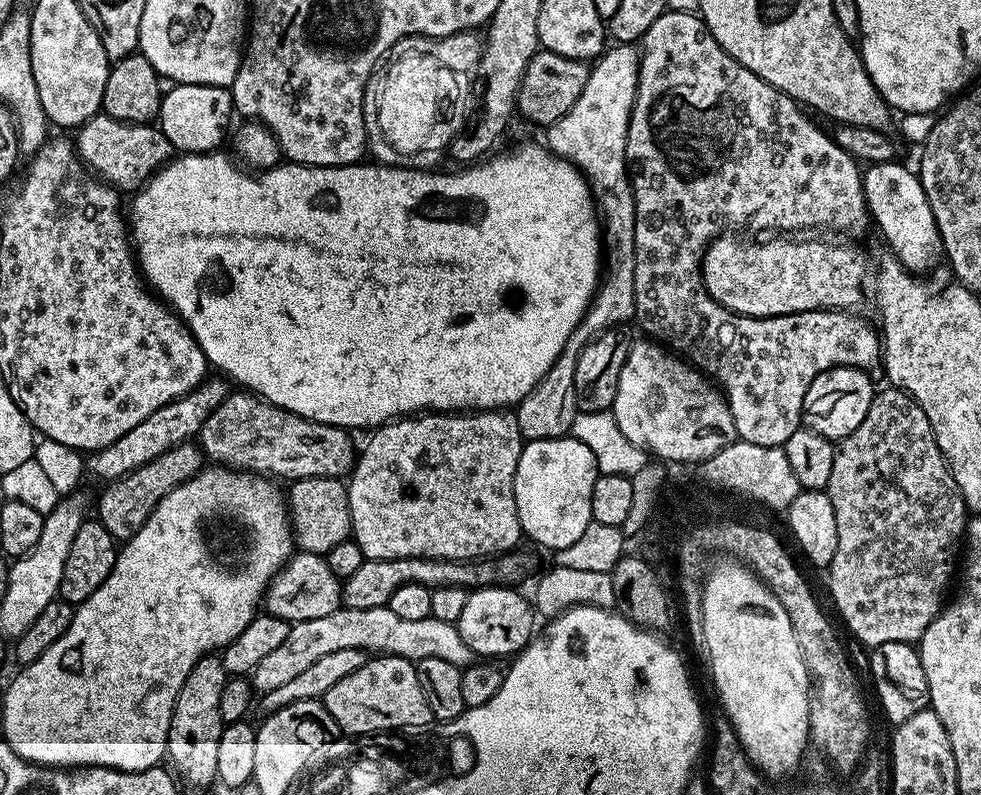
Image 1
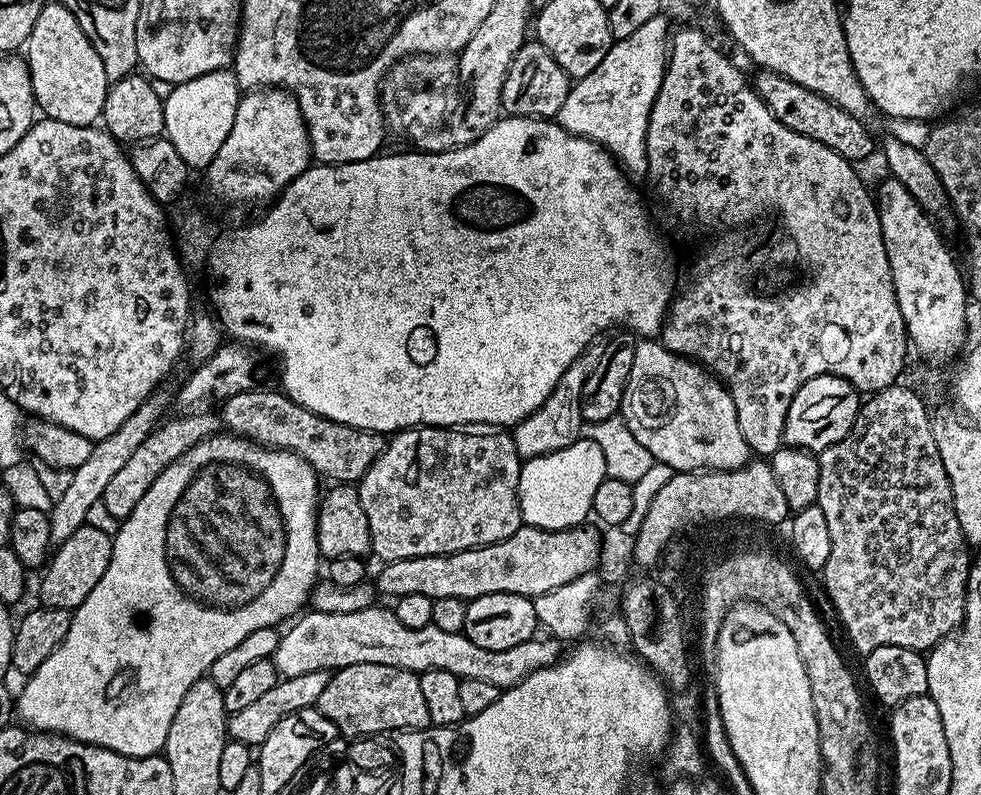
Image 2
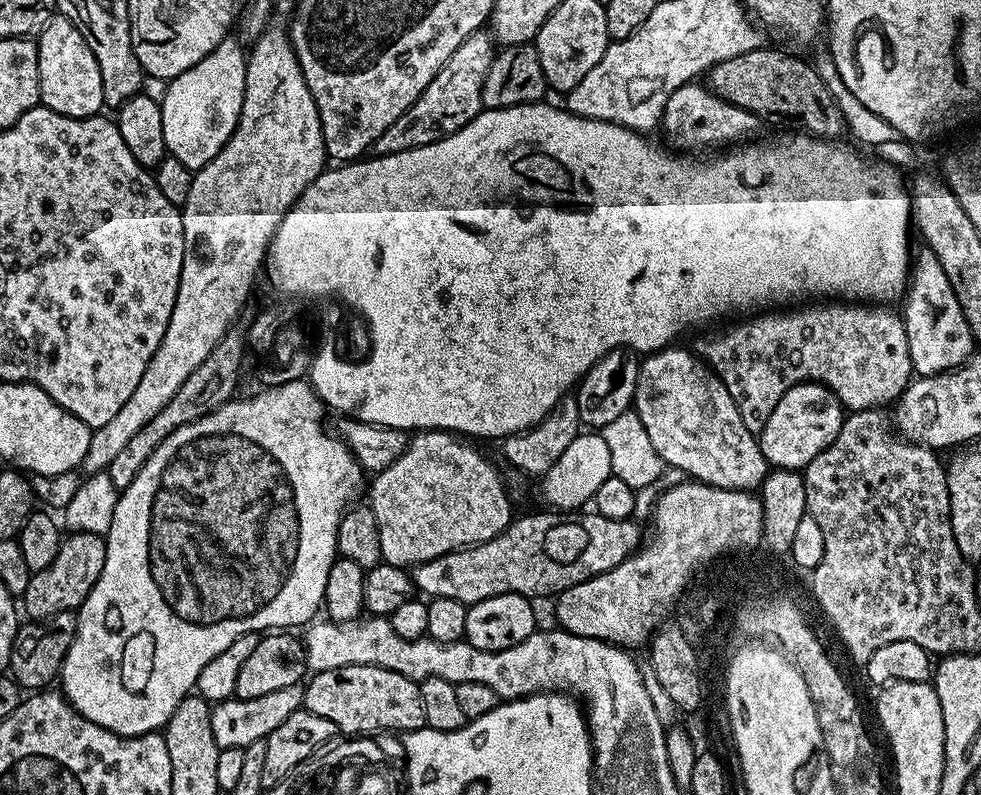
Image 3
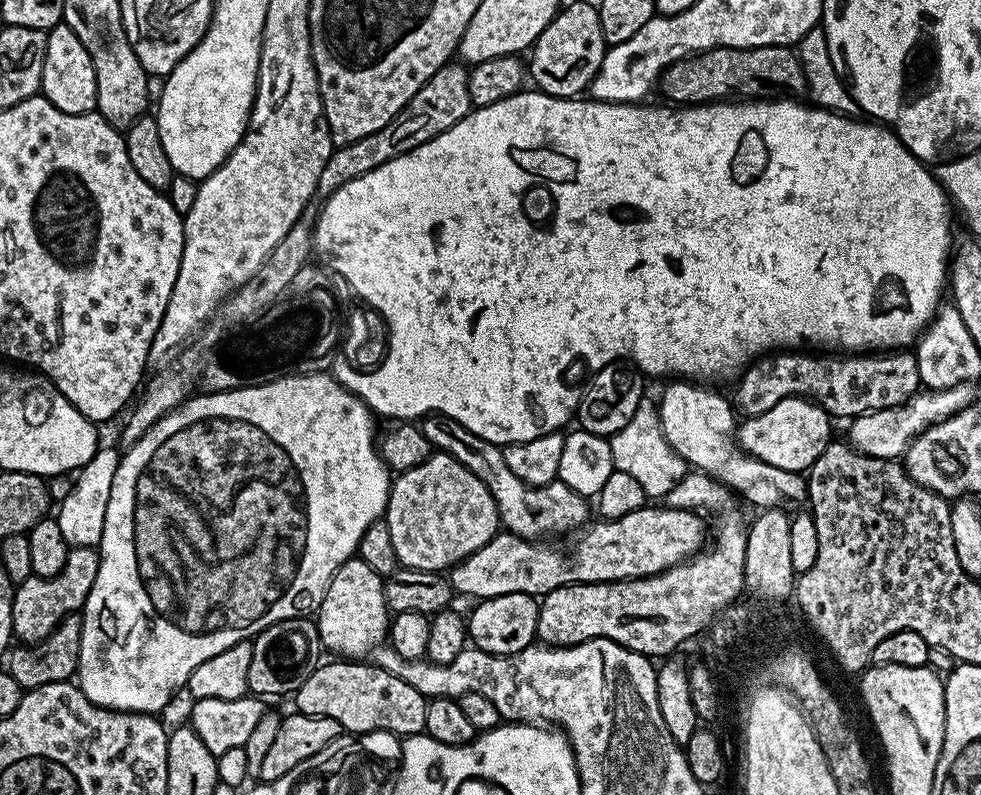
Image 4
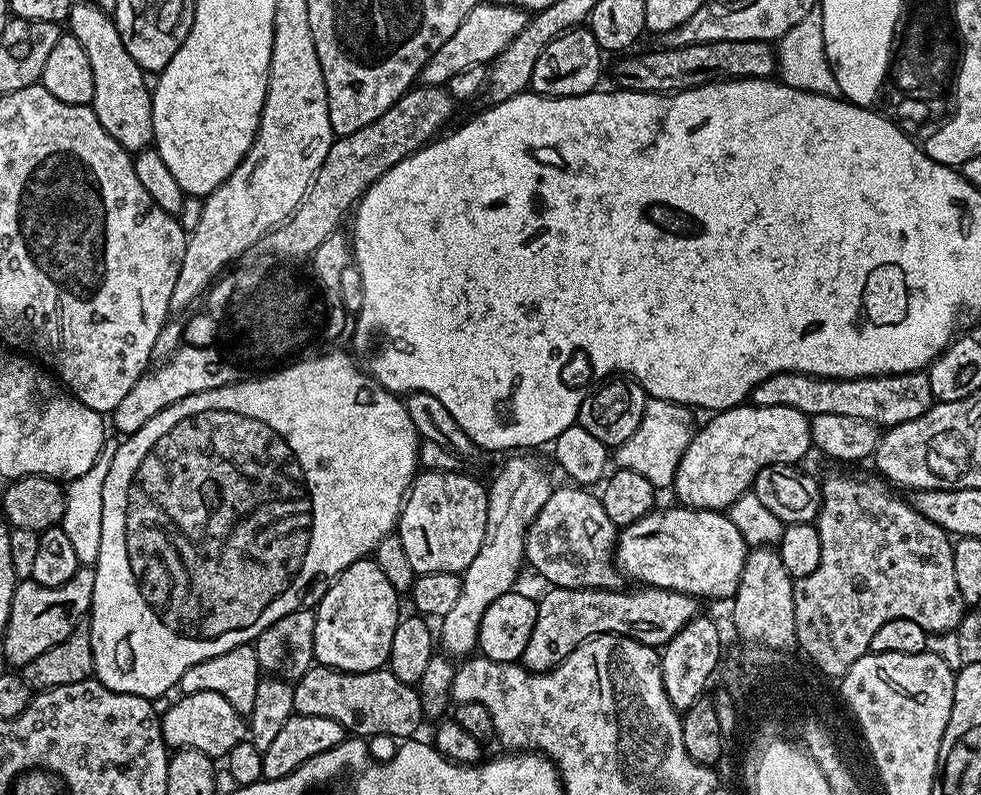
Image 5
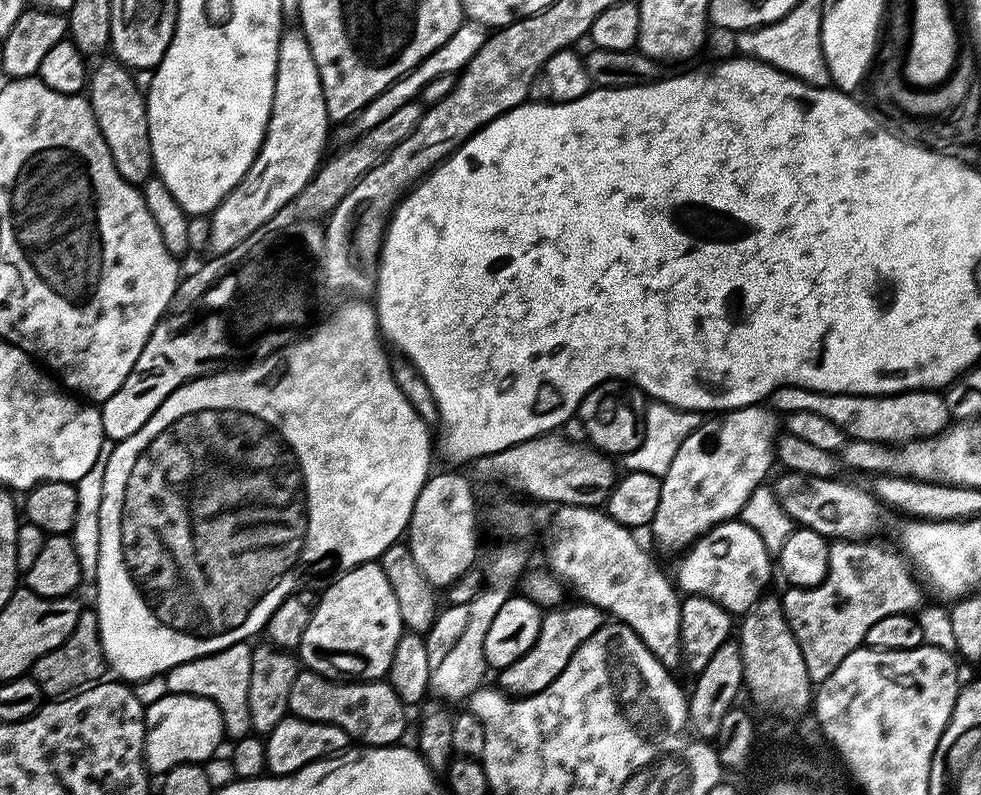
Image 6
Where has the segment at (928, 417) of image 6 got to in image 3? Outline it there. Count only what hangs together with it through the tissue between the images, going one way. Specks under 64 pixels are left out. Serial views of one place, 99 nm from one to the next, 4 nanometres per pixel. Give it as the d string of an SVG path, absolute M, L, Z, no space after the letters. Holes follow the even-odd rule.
M812 302L791 310L764 310L741 319L744 320L741 324L725 332L716 332L698 341L695 351L724 383L726 390L730 390L730 398L734 398L734 406L738 406L738 414L742 414L742 423L754 434L766 426L766 420L774 414L774 406L782 402L786 390L809 382L822 384L832 391L848 412L864 412L867 408L880 410L888 406L884 404L895 405L914 379L906 326L901 313L892 311L896 310L867 302Z

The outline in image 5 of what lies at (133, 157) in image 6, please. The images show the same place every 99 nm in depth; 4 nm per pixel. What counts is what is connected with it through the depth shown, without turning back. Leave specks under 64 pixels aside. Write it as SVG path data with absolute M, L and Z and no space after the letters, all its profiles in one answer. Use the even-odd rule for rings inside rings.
M94 2L88 4L73 3L68 11L67 27L70 34L82 42L86 58L90 58L90 70L94 74L94 98L90 107L102 122L102 130L118 142L129 154L141 152L153 143L152 135L152 93L147 84L143 68L130 58L130 50L122 46L122 34L118 34L115 19L103 12Z

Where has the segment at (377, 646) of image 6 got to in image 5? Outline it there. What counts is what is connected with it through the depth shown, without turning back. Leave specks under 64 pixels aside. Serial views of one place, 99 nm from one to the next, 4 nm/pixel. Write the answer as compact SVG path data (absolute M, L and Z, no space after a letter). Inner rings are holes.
M375 559L355 561L337 578L331 581L328 591L314 608L314 660L317 665L337 668L340 672L375 672L388 663L390 646L394 642L394 630L402 619L396 587L382 574Z

